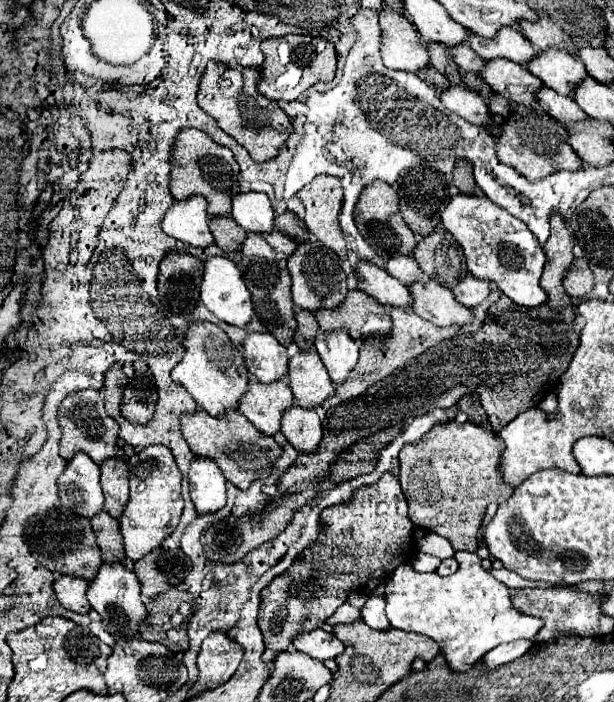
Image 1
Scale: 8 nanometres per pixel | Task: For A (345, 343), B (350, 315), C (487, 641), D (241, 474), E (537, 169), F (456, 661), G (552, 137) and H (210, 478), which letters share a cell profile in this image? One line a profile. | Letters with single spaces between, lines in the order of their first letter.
A
B
C F
D
E G
H

